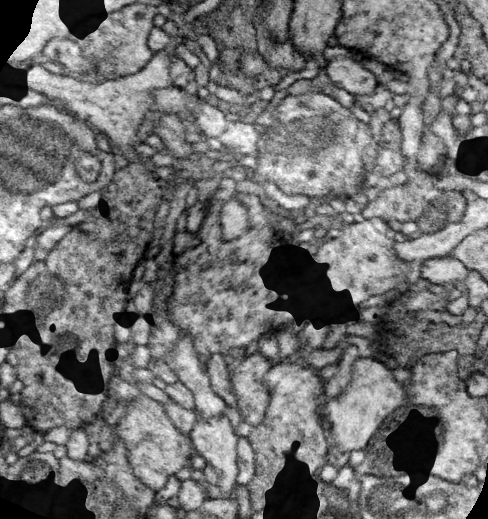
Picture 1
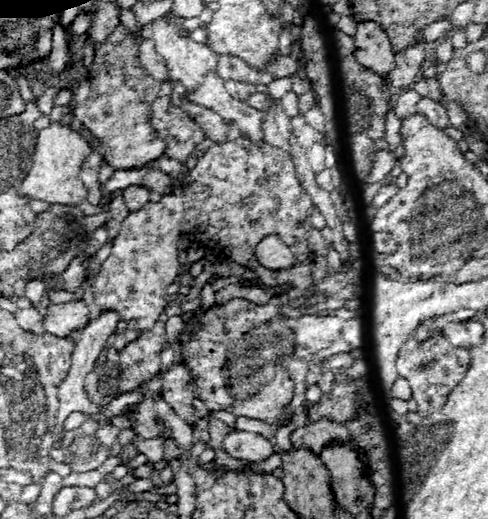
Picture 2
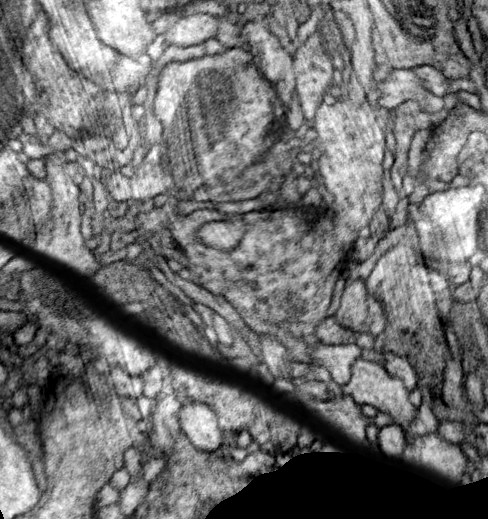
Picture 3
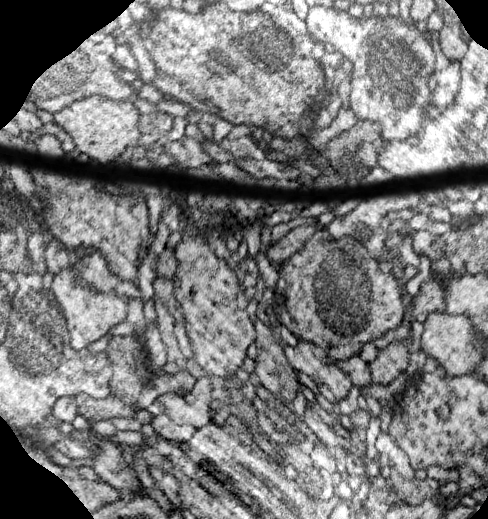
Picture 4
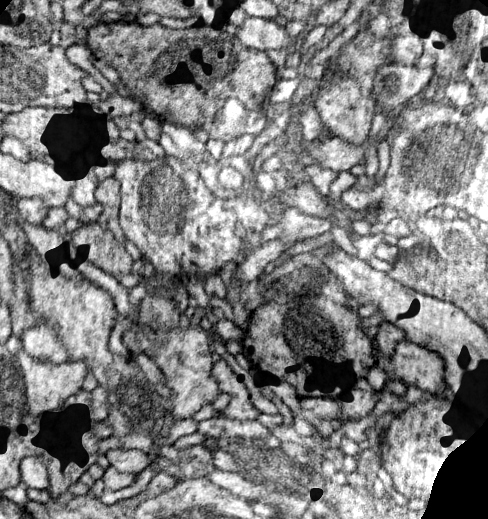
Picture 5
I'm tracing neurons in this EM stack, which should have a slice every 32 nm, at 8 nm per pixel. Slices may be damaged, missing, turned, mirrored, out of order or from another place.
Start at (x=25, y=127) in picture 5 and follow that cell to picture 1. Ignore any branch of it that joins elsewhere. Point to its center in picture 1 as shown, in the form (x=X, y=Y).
(x=158, y=449)

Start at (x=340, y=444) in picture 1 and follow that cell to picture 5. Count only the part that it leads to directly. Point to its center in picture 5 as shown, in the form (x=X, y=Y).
(x=47, y=387)

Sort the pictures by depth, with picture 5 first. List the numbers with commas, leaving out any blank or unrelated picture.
5, 4, 3, 2, 1

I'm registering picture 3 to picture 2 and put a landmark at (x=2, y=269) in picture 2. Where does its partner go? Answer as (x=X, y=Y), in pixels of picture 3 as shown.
(x=469, y=114)

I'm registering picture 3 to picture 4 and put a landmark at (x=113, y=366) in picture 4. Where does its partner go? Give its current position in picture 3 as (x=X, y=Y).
(x=458, y=155)

